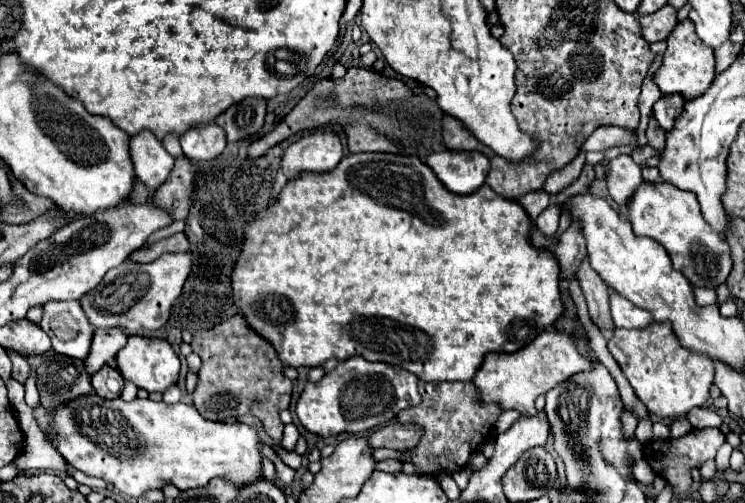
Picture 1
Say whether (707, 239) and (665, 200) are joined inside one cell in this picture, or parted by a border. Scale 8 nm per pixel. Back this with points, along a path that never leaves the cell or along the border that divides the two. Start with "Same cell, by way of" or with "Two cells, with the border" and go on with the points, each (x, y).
Same cell, by way of (684, 219)

